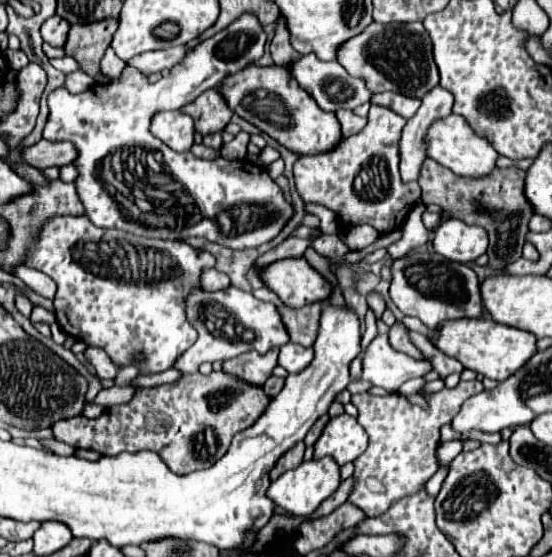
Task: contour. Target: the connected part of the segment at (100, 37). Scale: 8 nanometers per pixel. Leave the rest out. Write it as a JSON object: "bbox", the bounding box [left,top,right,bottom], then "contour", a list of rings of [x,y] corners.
{"bbox":[64,18,118,84],"contour":[[[104,18],[90,24],[74,24],[64,46],[66,54],[80,64],[80,70],[100,84],[110,82],[100,76],[100,60],[106,48],[110,46],[116,28],[118,28],[116,18]]]}

